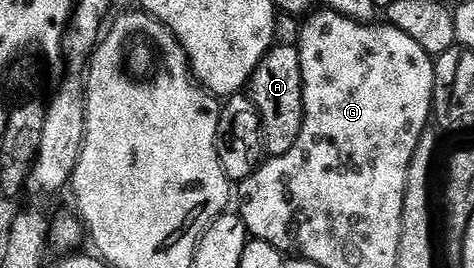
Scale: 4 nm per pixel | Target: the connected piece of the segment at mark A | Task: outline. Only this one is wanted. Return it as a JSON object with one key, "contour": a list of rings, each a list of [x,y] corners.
{"contour":[[[275,44],[268,47],[267,51],[258,57],[254,65],[249,81],[249,93],[251,100],[255,103],[254,111],[260,118],[262,124],[261,144],[268,157],[280,156],[295,145],[299,131],[303,129],[303,100],[302,100],[302,78],[301,64],[299,62],[299,50],[294,44]]]}

